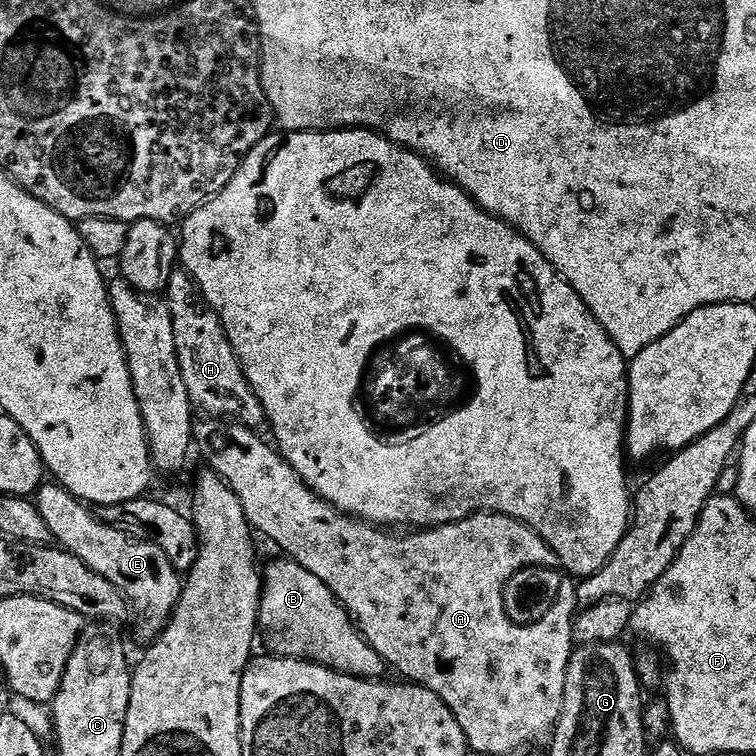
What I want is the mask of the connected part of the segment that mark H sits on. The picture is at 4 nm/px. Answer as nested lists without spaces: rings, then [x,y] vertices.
[[[176,270],[172,273],[166,289],[166,303],[174,322],[174,346],[178,346],[182,382],[186,382],[193,409],[208,418],[234,420],[247,428],[263,429],[266,417],[262,402],[258,394],[254,394],[218,314],[209,308],[196,281],[187,272]]]

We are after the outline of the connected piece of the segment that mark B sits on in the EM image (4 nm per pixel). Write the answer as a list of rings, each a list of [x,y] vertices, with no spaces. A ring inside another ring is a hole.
[[[279,558],[262,572],[264,591],[261,593],[260,621],[261,627],[272,632],[277,639],[277,651],[283,657],[311,659],[324,667],[331,667],[345,676],[359,676],[365,680],[383,677],[386,665],[383,658],[364,641],[364,635],[356,629],[347,610],[338,602],[336,595],[322,582],[322,578],[314,578],[310,570],[306,570],[293,560]]]

